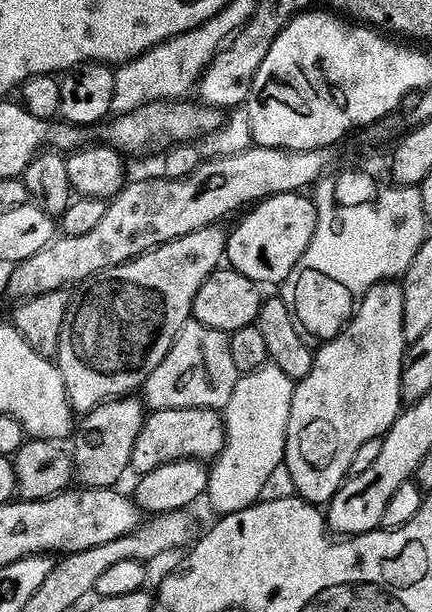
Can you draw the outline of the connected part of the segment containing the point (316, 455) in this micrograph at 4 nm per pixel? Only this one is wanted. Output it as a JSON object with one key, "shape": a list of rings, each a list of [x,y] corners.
{"shape":[[[386,281],[377,283],[364,299],[357,304],[357,313],[353,316],[353,320],[346,325],[339,337],[328,340],[324,344],[325,347],[316,352],[311,373],[306,379],[302,379],[296,384],[294,389],[293,400],[291,401],[290,425],[286,433],[286,449],[284,466],[288,469],[289,475],[293,478],[293,487],[300,498],[306,499],[314,505],[327,505],[335,497],[335,493],[339,493],[339,489],[345,484],[346,479],[350,478],[352,462],[355,460],[355,455],[359,452],[367,441],[372,441],[375,438],[382,438],[388,435],[389,430],[395,425],[395,421],[401,416],[403,410],[403,400],[401,398],[401,375],[405,372],[407,359],[407,344],[405,342],[405,288],[400,282]]]}

